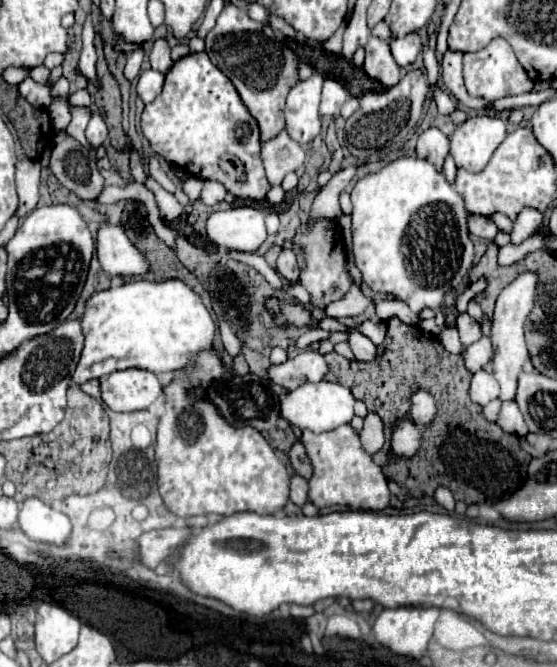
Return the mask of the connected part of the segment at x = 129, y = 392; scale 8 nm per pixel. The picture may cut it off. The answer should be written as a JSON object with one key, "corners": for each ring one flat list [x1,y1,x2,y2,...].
{"corners":[[116,370,100,378,104,404,114,412,134,412,148,408,160,394,162,382,148,370]]}

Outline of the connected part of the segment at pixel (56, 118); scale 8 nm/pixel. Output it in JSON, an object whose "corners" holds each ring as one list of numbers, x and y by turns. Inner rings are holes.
{"corners":[[52,96,52,104,48,108,50,122,56,130,64,130,70,122,70,106,66,96]]}

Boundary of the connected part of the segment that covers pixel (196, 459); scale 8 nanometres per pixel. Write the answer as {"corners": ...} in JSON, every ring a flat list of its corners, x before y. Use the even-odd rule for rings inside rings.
{"corners":[[200,352,194,366,178,370,164,388,166,412,158,424,158,490,164,504,176,516,198,514,272,514,288,502,286,466,262,434,250,426,230,428,218,410,202,400,202,392,214,378,226,374,220,358,212,352]]}

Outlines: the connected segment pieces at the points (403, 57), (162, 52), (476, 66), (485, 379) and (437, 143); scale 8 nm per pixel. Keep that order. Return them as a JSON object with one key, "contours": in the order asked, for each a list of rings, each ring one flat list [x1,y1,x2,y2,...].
{"contours":[[[414,32,408,34,408,36,404,36,404,38,392,38,392,40,390,40,392,56,394,56,394,60,396,60,402,68,410,68,410,64,416,60,420,48,422,48,420,36,414,34]],[[158,38,154,42,154,48,150,52,150,64,154,70,166,74,168,68,172,66,172,60,170,60,170,46,166,42,166,38]],[[496,38,486,48,464,54,464,86,470,96,478,96,484,100,498,100,504,96,516,96,516,94,530,92,534,82,528,78,526,70,516,60,510,44,502,38]],[[486,370,474,372,472,382,470,382,470,398,476,404,486,406,490,400,494,400,498,396,500,396,500,388,498,388,498,382,494,380,494,376]],[[438,128,424,130,416,142,416,154,442,168,442,162,448,154,448,136,444,136]]]}

